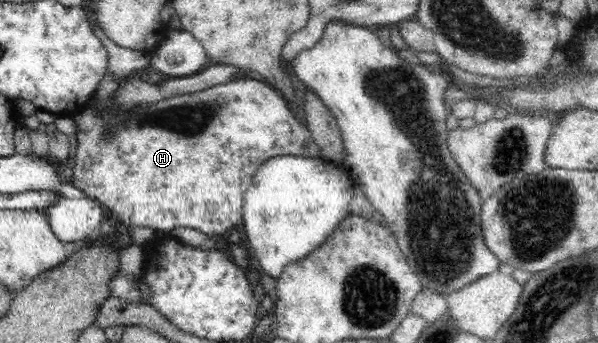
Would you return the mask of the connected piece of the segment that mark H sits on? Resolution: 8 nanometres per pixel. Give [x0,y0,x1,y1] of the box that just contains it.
[70,75,319,235]

